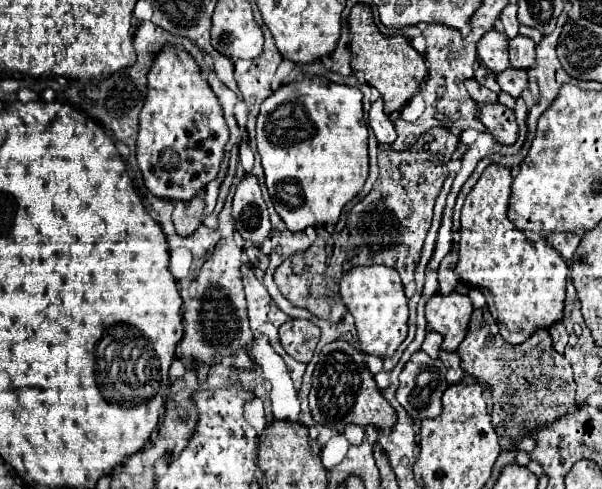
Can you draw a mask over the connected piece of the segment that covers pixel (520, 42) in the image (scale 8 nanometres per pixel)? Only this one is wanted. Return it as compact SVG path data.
M517 36L515 40L509 40L509 56L511 56L511 68L515 70L531 70L535 66L535 42L525 36Z

